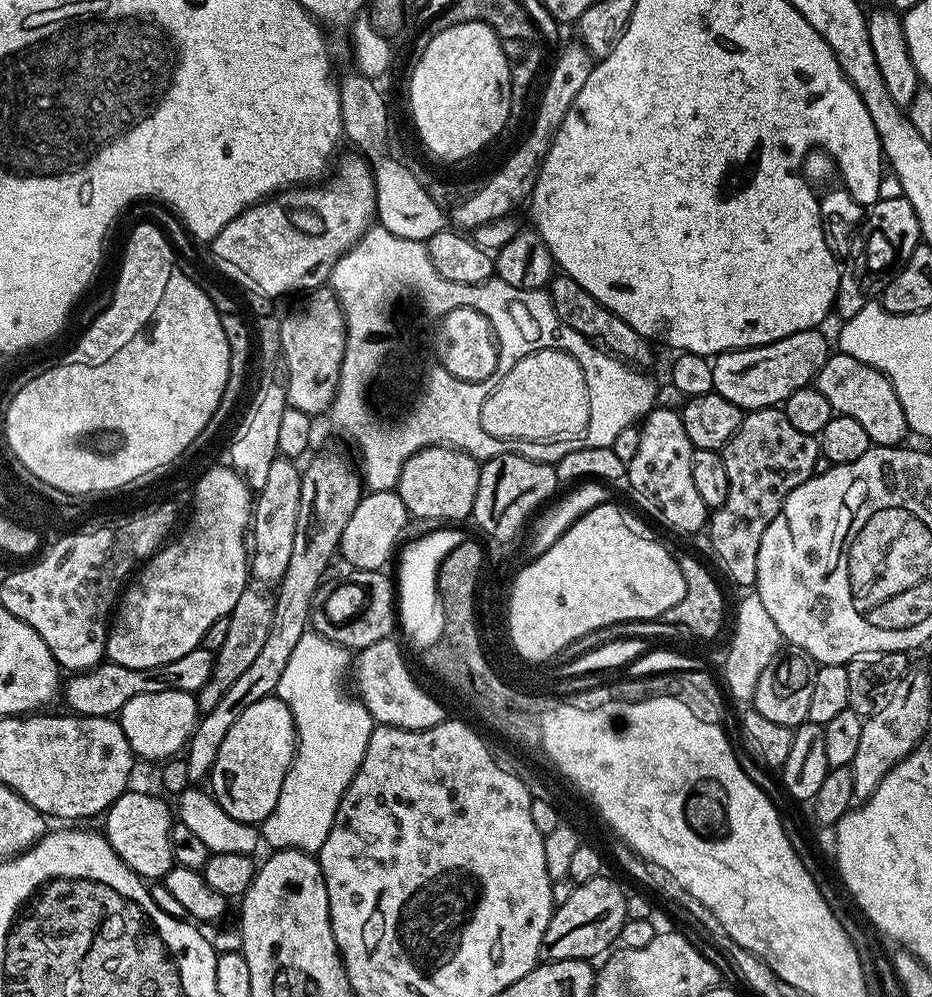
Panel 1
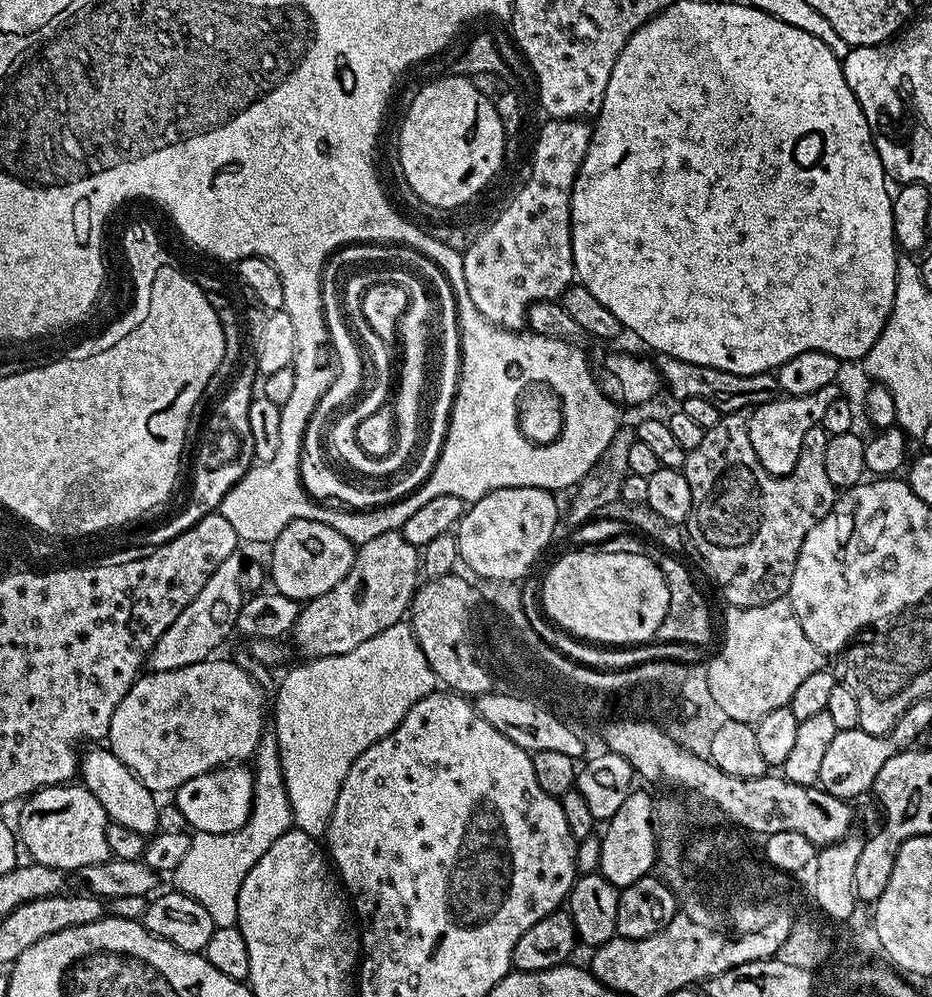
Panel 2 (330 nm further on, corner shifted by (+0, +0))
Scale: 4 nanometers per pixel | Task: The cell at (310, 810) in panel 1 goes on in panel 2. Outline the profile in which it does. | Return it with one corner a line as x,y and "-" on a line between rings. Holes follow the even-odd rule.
408,622
390,626
390,630
382,630
382,634
374,634
374,638
362,642
362,646
354,646
354,650
346,654
321,656
300,663
304,664
289,667
284,681
279,681
274,729
293,825
301,832
320,838
328,831
328,819
334,814
338,790
342,790
342,782
353,762
370,745
394,731
416,703
437,691
438,681

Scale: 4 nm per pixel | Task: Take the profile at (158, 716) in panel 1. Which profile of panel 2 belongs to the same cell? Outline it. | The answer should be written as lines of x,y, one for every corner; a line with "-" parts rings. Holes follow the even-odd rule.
209,658
178,670
149,671
141,675
124,695
122,702
118,702
114,718
110,718
107,747
154,794
175,793
182,782
190,782
190,778
198,774
233,762
248,762
253,759
259,736
266,729
265,693
252,681
250,674
240,669
231,659
216,659

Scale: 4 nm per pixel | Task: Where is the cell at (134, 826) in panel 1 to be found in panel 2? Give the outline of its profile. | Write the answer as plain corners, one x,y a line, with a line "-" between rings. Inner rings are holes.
69,782
56,784
53,788
41,788
33,792
19,805
20,828
18,824
18,840
26,851
32,855
31,859
42,866
54,866
65,870
79,870
109,859
110,853
106,842
106,830
110,823
106,810
102,810
102,802
90,794
83,783

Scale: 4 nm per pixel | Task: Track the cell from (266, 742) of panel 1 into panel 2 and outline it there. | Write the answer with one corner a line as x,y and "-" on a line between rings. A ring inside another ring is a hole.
233,762
222,768
212,768
208,772
190,778
190,782
182,782
174,793
174,803
182,812
189,829
206,834
226,834
236,831
250,818
252,799
254,798
253,769
240,762

